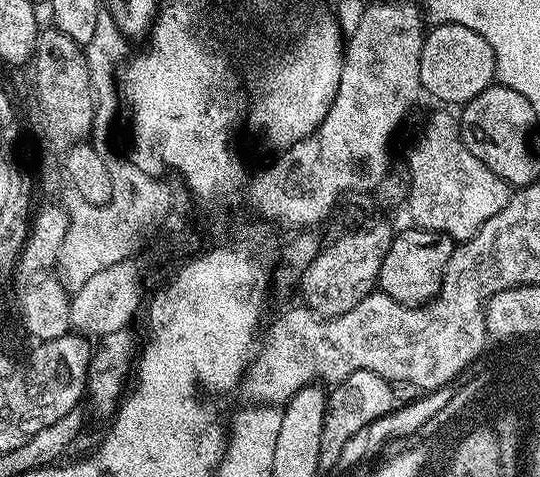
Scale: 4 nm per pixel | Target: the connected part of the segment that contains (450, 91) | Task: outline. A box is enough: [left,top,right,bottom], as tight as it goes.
[419,24,496,107]

